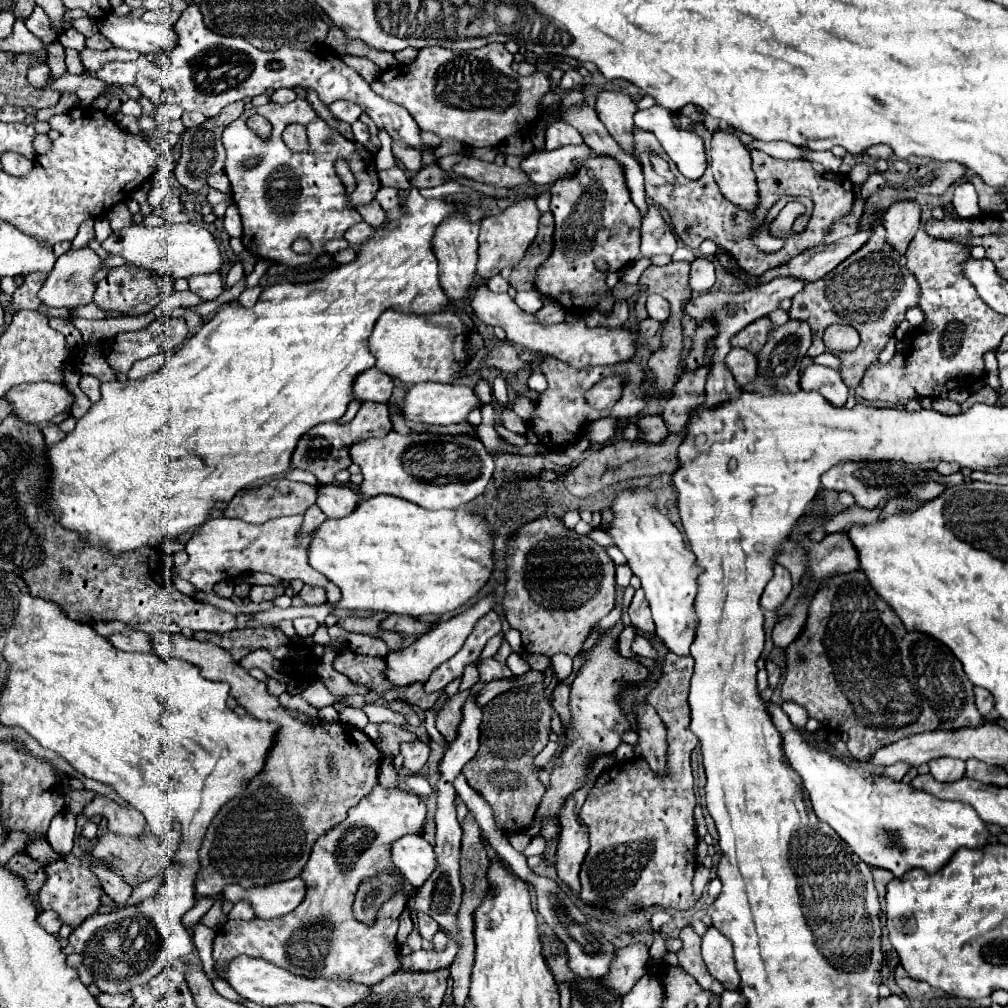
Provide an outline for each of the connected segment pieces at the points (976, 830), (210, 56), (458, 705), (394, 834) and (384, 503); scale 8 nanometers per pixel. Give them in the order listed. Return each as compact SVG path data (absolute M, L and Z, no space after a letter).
M768 702L768 710L782 734L784 756L802 776L814 812L820 820L830 824L866 864L886 868L896 878L914 868L934 874L956 854L956 850L980 850L988 844L988 826L972 806L938 800L932 794L908 788L904 782L884 780L878 772L850 768L828 752L808 746L802 732L790 724L780 706Z
M192 2L180 14L176 22L178 44L168 52L140 54L134 62L110 62L98 70L98 78L106 84L130 84L136 86L142 96L150 98L154 104L172 102L184 110L198 110L206 118L216 116L224 106L252 98L278 88L302 88L304 92L314 90L322 104L332 104L336 100L356 102L378 126L386 130L394 142L404 142L420 152L432 150L420 138L420 128L412 116L398 104L378 96L368 82L350 66L342 62L332 48L322 44L288 44L276 52L264 52L240 38L220 36L208 30L202 22L200 8Z
M470 690L464 692L456 692L446 704L444 708L436 714L436 728L438 732L450 742L456 736L456 728L462 720L462 706L466 702L466 698L470 696Z
M380 784L364 796L350 812L348 818L342 824L336 824L330 828L324 836L320 836L310 852L310 858L306 866L300 872L300 878L306 882L306 898L300 902L296 910L292 910L286 916L272 918L272 920L254 920L254 922L244 922L244 920L228 920L216 934L214 940L214 960L218 966L224 962L248 954L256 958L270 960L272 964L290 970L292 974L298 976L308 976L308 978L324 978L324 980L350 980L350 982L360 982L366 986L374 986L386 976L394 974L400 968L398 962L398 942L396 942L396 930L398 930L398 916L402 914L406 906L406 896L404 892L398 892L390 900L390 916L380 912L376 918L374 926L360 924L352 916L352 902L354 894L358 890L358 884L364 878L372 878L380 872L394 872L398 874L396 866L390 860L390 842L398 840L400 836L408 832L420 832L422 824L426 818L426 802L414 794L414 792L404 792L404 790L388 790L382 788Z
M396 496L362 498L344 518L326 518L314 532L308 546L308 562L342 590L344 608L382 610L392 614L420 616L444 614L462 606L490 578L492 540L484 518L466 510L426 510Z

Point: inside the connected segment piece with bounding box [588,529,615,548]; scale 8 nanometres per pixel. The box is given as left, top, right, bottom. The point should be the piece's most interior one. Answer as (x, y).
(601, 537)

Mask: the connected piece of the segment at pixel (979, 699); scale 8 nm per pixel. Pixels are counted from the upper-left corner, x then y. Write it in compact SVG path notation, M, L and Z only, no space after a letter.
M974 688L974 694L976 694L976 706L978 706L980 714L986 716L986 714L994 708L994 698L992 698L990 692L984 690L984 688Z

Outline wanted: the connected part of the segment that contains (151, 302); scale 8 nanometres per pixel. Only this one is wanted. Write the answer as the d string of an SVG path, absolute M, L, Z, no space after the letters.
M120 266L120 268L112 268L106 278L102 278L98 282L96 288L96 306L108 314L114 316L142 316L148 310L152 310L154 306L158 306L164 298L168 298L174 292L174 282L172 278L166 276L152 276L150 272L144 272L142 268L132 268L132 266Z

